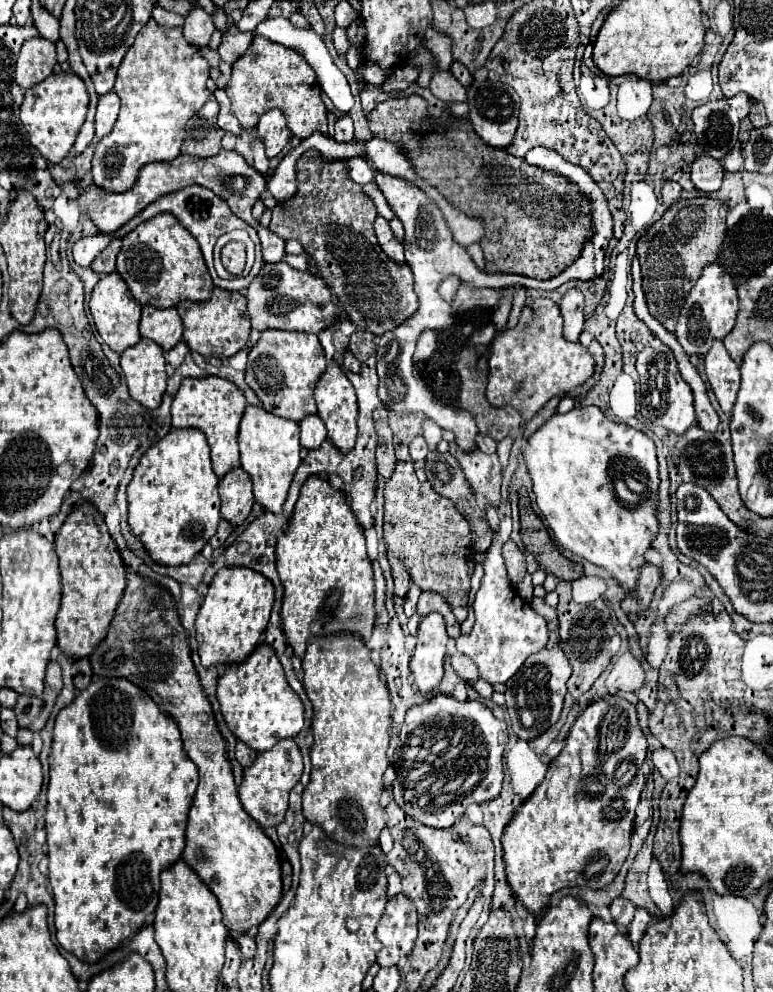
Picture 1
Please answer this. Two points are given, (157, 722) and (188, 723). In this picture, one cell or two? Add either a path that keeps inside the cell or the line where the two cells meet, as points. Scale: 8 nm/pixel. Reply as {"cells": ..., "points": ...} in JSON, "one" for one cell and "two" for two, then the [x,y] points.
{"cells":"two","points":[[139,688],[155,701],[161,712],[168,714],[175,720],[180,730],[185,752],[194,763]]}

